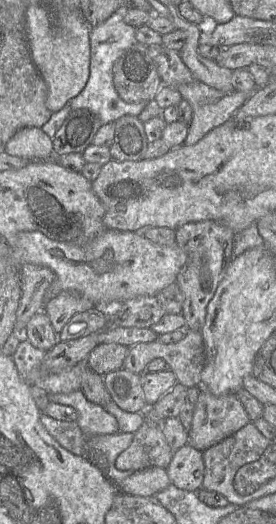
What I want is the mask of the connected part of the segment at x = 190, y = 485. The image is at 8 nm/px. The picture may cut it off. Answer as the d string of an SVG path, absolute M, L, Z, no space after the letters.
M186 444L173 453L167 467L171 484L187 491L197 491L202 488L205 465L202 452Z

